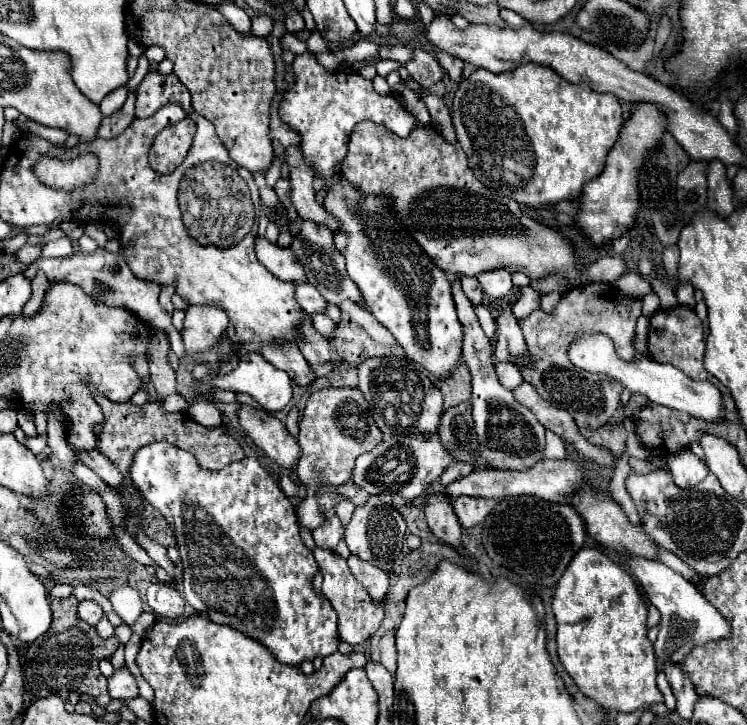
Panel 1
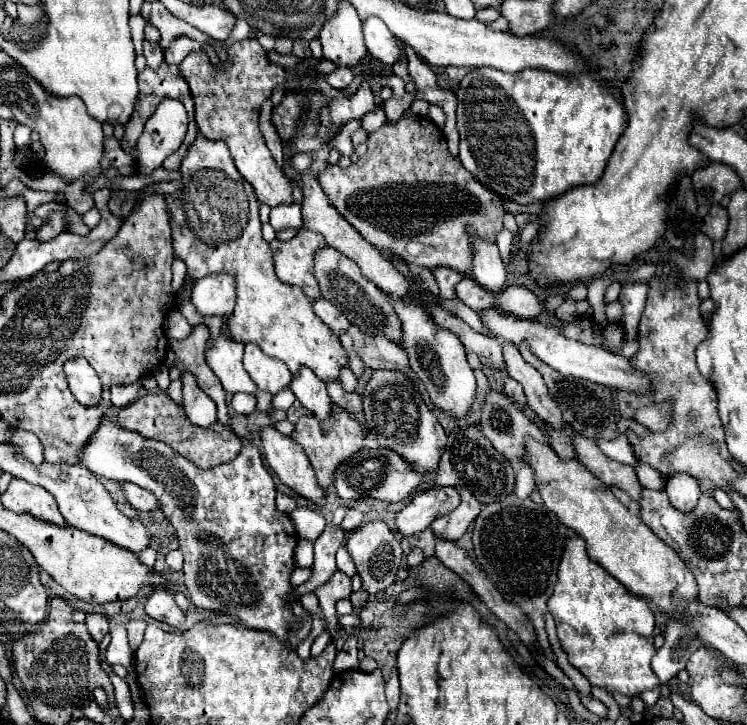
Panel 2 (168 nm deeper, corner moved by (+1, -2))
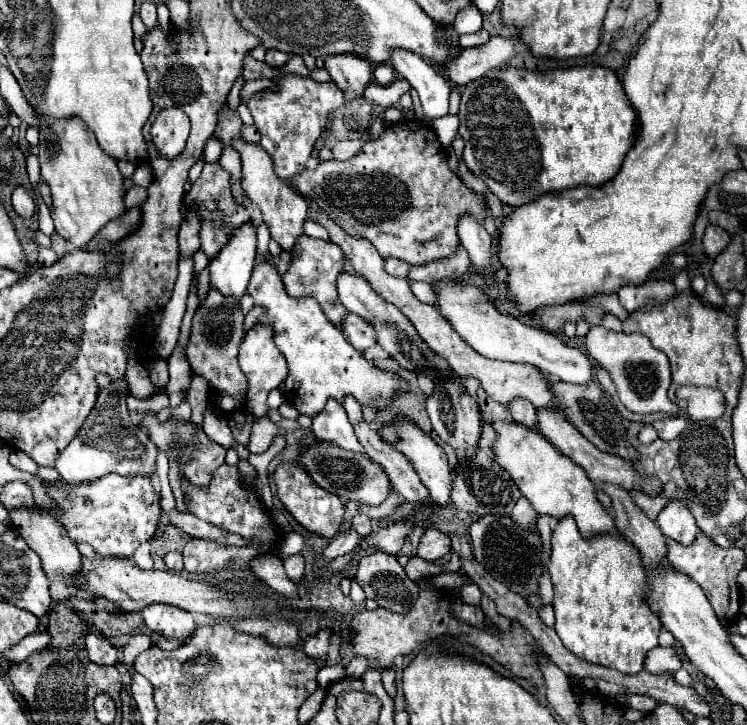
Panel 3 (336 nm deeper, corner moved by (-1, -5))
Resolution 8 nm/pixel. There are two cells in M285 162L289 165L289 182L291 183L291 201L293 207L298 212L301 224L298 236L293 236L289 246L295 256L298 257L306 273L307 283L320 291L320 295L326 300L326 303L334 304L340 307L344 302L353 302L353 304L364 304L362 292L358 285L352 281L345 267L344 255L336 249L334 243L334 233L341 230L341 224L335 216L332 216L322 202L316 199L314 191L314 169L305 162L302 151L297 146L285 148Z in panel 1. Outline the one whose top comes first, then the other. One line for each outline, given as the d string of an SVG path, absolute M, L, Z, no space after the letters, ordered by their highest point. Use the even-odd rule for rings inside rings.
M297 146L285 148L285 162L289 165L289 182L291 183L291 201L298 212L299 220L305 219L329 228L332 233L341 230L341 224L332 216L322 202L316 199L314 191L314 169L305 162L302 151Z
M305 219L299 221L301 224L300 233L298 236L293 236L289 247L302 263L307 283L320 291L320 295L326 300L326 303L330 302L336 307L340 307L341 304L347 301L363 305L362 292L346 271L344 255L336 249L334 233L329 228L316 224L316 222Z

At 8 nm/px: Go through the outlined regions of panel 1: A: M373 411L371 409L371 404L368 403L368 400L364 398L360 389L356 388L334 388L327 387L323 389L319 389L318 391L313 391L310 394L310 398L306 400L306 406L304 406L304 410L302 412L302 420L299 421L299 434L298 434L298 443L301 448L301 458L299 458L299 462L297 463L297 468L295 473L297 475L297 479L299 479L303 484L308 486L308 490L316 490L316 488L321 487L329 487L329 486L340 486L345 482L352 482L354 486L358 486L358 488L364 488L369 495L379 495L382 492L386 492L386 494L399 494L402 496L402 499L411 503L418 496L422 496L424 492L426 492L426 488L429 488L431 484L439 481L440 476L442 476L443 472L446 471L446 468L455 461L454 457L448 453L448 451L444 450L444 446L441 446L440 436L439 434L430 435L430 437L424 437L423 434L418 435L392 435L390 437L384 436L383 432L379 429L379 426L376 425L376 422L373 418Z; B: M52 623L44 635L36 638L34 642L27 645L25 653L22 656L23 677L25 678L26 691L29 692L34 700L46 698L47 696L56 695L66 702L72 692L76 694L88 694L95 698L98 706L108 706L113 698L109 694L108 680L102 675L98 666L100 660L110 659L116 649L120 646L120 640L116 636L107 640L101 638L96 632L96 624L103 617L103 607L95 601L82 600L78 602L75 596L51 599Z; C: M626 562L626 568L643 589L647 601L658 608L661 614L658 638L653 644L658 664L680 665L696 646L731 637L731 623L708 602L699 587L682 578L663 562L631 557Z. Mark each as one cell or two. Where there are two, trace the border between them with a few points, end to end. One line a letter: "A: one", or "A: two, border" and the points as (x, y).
A: two, border (383, 435), (381, 440), (371, 450), (362, 453), (355, 460), (349, 477), (350, 480)
B: two, border (78, 602), (76, 613), (94, 627)
C: one

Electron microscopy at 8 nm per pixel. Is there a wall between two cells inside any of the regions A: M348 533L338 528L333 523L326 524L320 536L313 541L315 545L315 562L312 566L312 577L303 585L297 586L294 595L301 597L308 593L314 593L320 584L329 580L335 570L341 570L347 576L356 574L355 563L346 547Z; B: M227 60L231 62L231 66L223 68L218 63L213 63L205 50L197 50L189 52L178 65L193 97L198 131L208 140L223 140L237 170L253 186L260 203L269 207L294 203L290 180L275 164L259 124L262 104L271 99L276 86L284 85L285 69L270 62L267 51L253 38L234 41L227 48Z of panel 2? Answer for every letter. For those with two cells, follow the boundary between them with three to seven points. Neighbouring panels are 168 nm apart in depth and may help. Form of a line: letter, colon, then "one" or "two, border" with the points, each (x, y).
A: two, border (345, 545), (341, 545), (336, 550), (335, 565), (337, 568)
B: one

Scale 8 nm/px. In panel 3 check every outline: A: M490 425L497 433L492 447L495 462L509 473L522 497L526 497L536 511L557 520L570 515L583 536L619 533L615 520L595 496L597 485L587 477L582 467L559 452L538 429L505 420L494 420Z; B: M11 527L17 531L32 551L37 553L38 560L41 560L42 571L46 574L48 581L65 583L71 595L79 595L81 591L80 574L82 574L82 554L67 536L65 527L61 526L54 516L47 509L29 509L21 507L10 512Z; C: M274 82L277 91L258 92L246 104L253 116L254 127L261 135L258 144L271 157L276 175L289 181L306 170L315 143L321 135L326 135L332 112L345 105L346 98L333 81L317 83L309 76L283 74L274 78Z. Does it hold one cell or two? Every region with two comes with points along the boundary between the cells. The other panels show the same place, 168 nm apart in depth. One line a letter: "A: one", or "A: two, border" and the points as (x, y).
A: one
B: one
C: one

